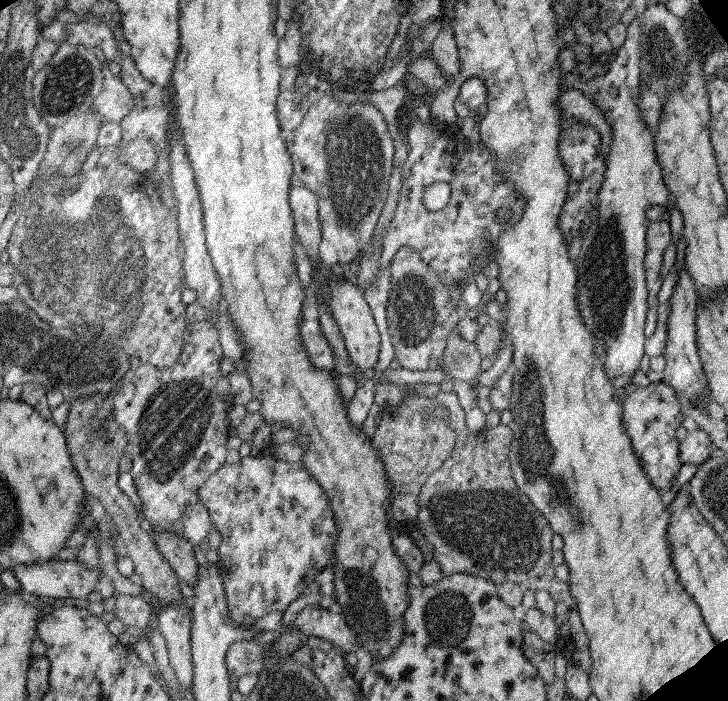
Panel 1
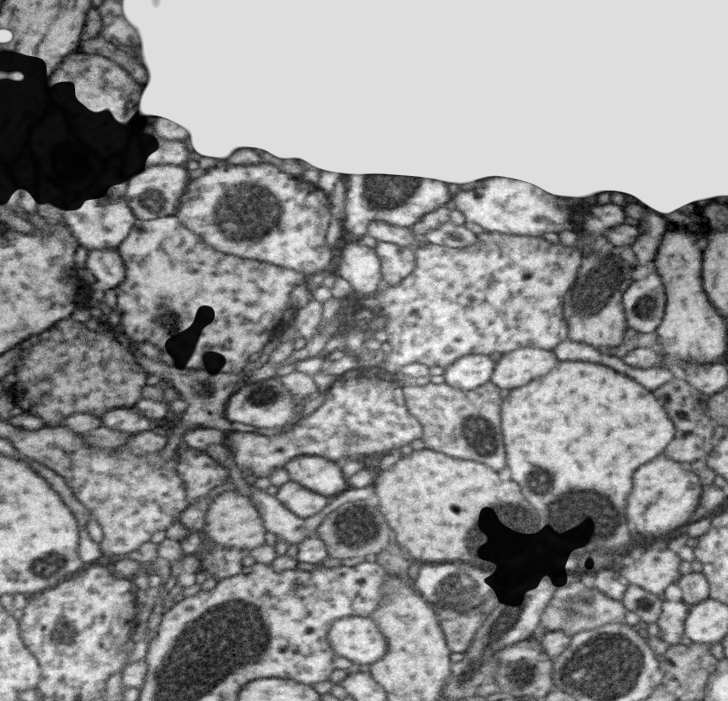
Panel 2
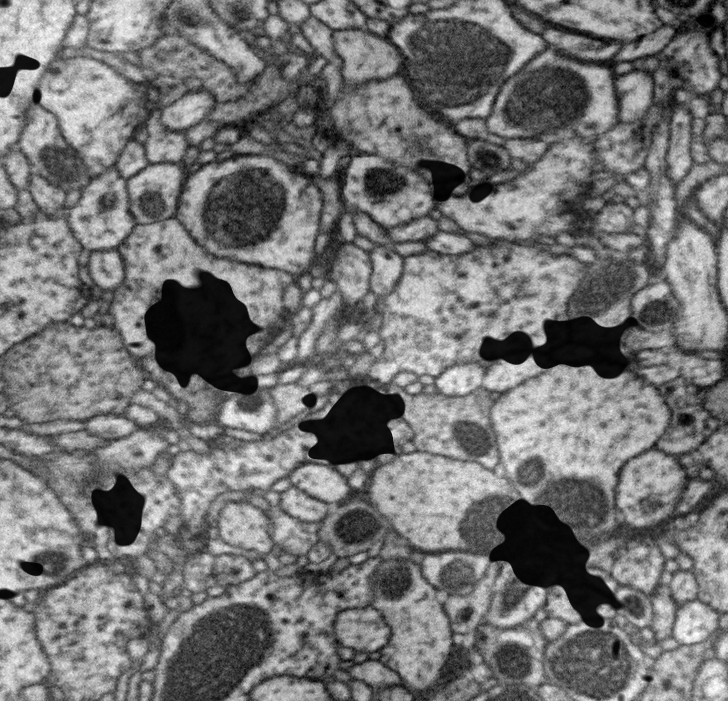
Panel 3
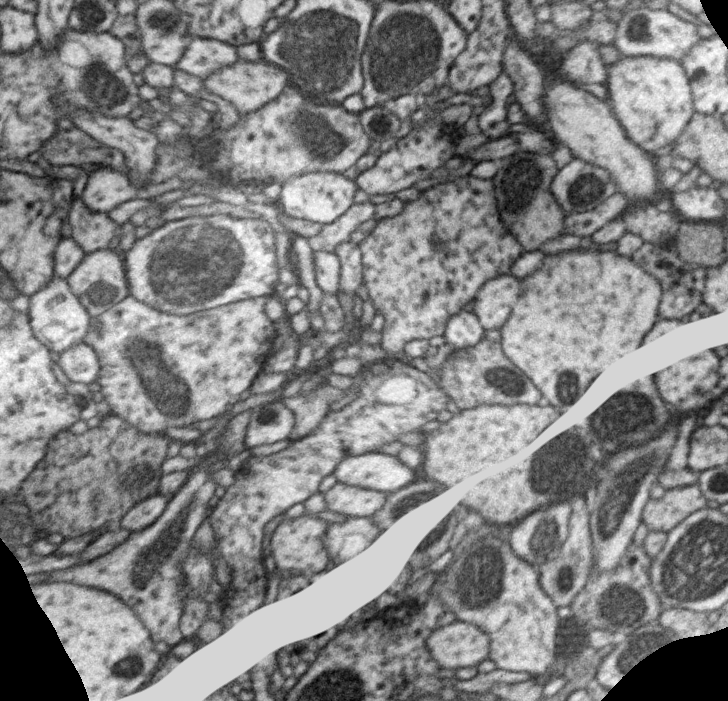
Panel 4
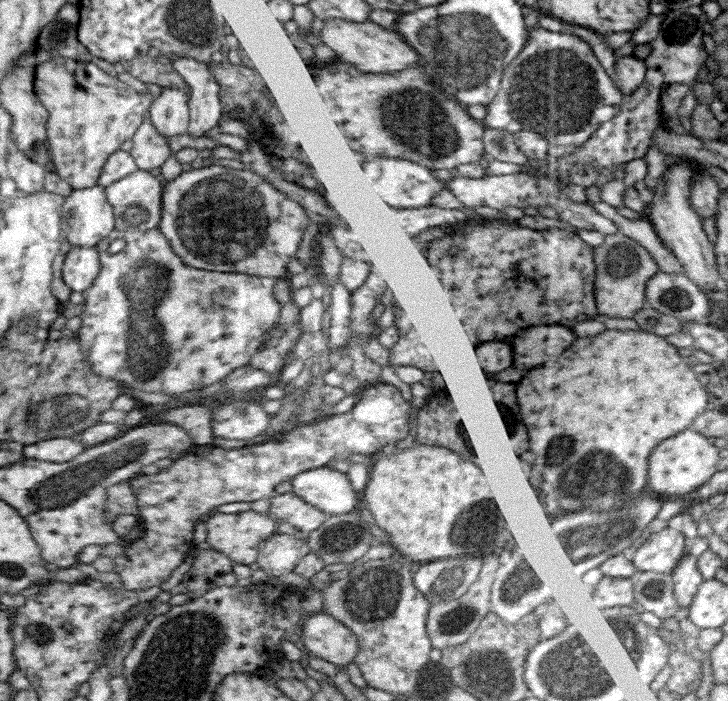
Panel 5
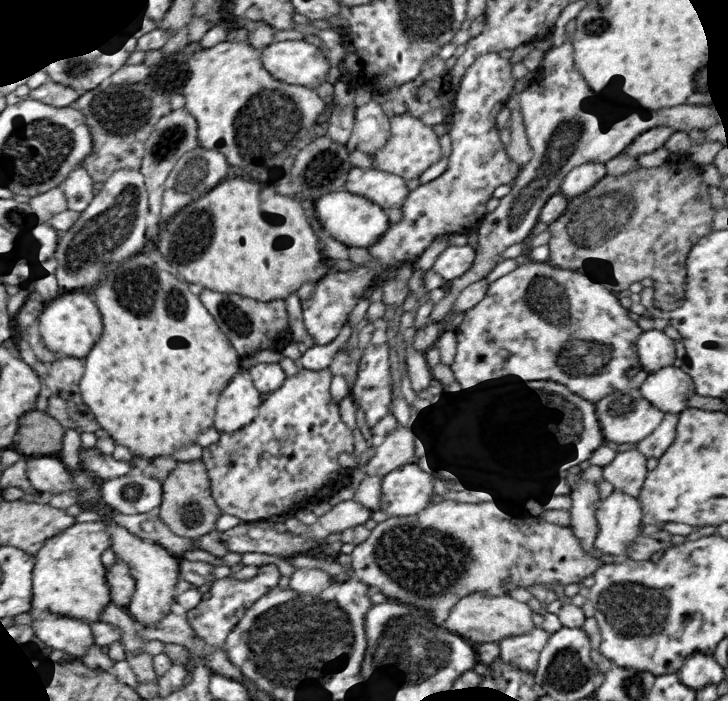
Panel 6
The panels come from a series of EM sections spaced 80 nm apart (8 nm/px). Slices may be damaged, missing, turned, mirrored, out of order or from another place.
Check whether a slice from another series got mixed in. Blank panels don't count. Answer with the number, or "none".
1

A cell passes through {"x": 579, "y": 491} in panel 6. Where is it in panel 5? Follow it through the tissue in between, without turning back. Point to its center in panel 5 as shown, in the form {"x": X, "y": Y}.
{"x": 207, "y": 105}

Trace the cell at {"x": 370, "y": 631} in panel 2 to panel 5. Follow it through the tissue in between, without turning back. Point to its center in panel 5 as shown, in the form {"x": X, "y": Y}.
{"x": 322, "y": 637}

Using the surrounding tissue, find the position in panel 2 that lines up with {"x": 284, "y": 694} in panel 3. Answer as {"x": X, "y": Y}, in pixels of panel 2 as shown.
{"x": 266, "y": 695}

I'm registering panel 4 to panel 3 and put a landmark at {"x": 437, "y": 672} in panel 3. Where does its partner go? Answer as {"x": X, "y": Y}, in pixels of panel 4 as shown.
{"x": 558, "y": 656}

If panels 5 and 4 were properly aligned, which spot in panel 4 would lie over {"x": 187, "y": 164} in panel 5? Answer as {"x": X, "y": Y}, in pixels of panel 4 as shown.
{"x": 140, "y": 229}

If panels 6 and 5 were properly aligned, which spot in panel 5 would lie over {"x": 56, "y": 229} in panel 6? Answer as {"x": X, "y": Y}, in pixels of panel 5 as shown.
{"x": 627, "y": 559}

